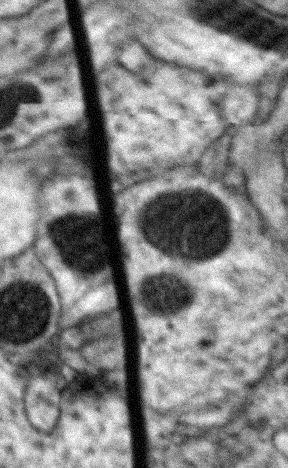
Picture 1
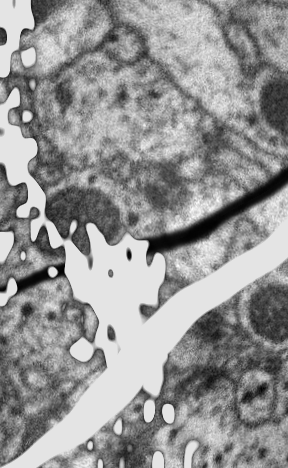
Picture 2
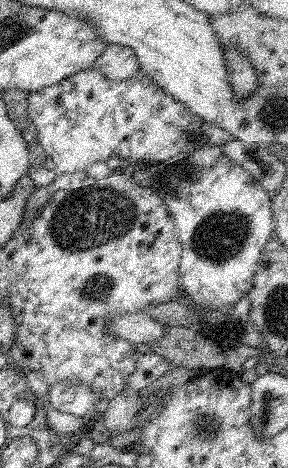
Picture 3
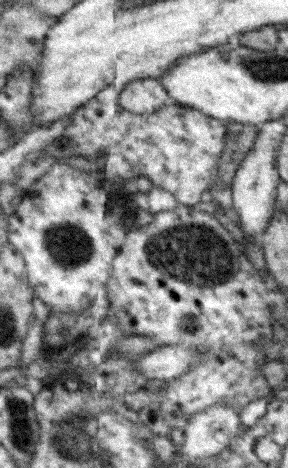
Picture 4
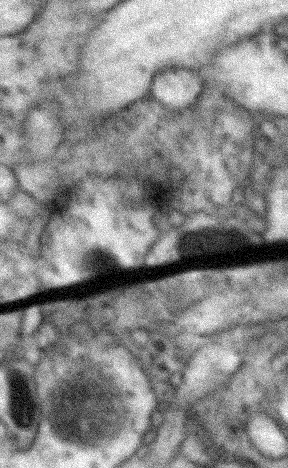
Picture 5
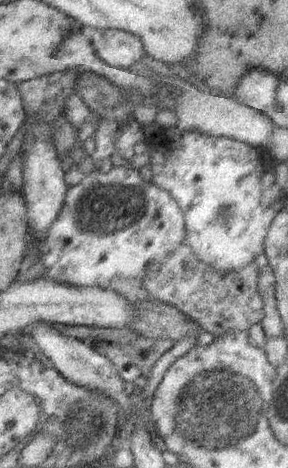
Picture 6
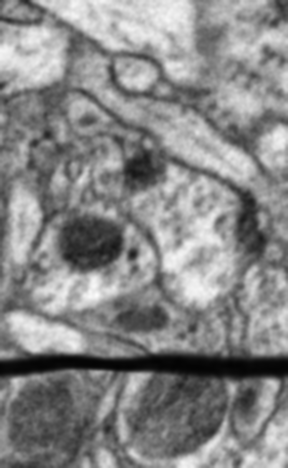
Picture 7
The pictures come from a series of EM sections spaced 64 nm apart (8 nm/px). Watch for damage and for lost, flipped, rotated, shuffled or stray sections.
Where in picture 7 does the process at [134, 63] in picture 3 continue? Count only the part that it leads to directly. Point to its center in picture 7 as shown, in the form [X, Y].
[139, 76]

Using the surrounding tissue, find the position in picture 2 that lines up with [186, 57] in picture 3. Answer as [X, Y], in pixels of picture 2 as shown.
[193, 51]

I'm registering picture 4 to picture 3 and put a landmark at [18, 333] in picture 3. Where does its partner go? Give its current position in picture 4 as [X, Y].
[266, 369]

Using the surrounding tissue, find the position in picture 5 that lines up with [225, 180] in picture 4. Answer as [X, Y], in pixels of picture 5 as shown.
[257, 180]

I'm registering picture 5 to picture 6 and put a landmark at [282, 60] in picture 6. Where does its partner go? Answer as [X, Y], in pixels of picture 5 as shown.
[12, 106]

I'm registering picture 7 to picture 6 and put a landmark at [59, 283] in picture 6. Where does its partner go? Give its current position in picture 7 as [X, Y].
[30, 314]

